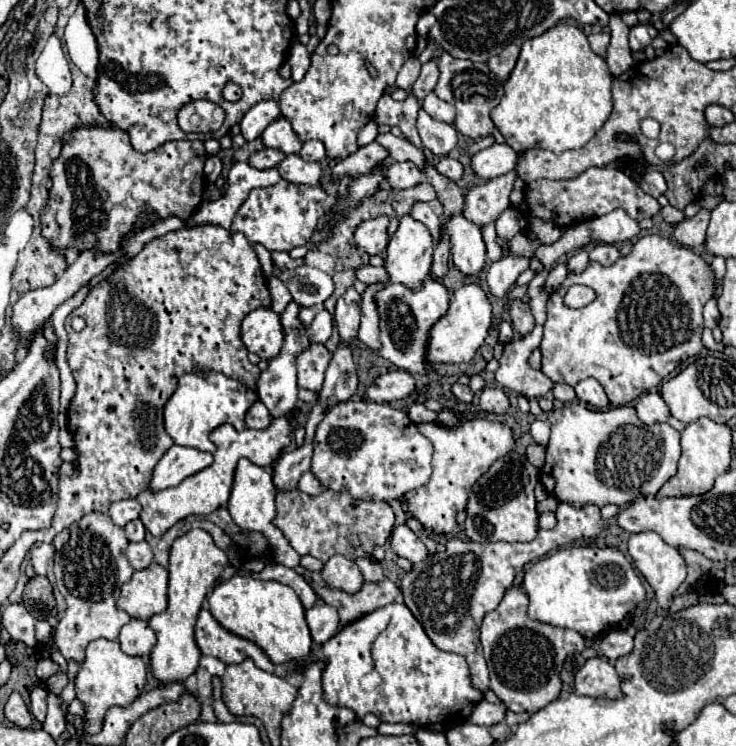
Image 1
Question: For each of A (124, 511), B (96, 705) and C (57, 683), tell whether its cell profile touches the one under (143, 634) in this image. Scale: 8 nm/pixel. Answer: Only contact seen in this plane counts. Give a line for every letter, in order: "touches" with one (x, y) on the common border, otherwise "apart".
A: apart
B: touches (126, 653)
C: apart

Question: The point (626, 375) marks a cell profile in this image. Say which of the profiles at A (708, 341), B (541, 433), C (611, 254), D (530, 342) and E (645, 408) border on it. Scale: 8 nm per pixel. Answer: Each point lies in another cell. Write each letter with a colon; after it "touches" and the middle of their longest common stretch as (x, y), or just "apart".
A: touches (700, 338)
B: apart
C: touches (605, 265)
D: touches (547, 376)
E: touches (645, 392)

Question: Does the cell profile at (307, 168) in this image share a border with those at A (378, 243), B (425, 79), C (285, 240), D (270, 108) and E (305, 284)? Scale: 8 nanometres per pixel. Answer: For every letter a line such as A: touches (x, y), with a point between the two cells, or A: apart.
A: apart
B: apart
C: touches (299, 183)
D: apart
E: apart

